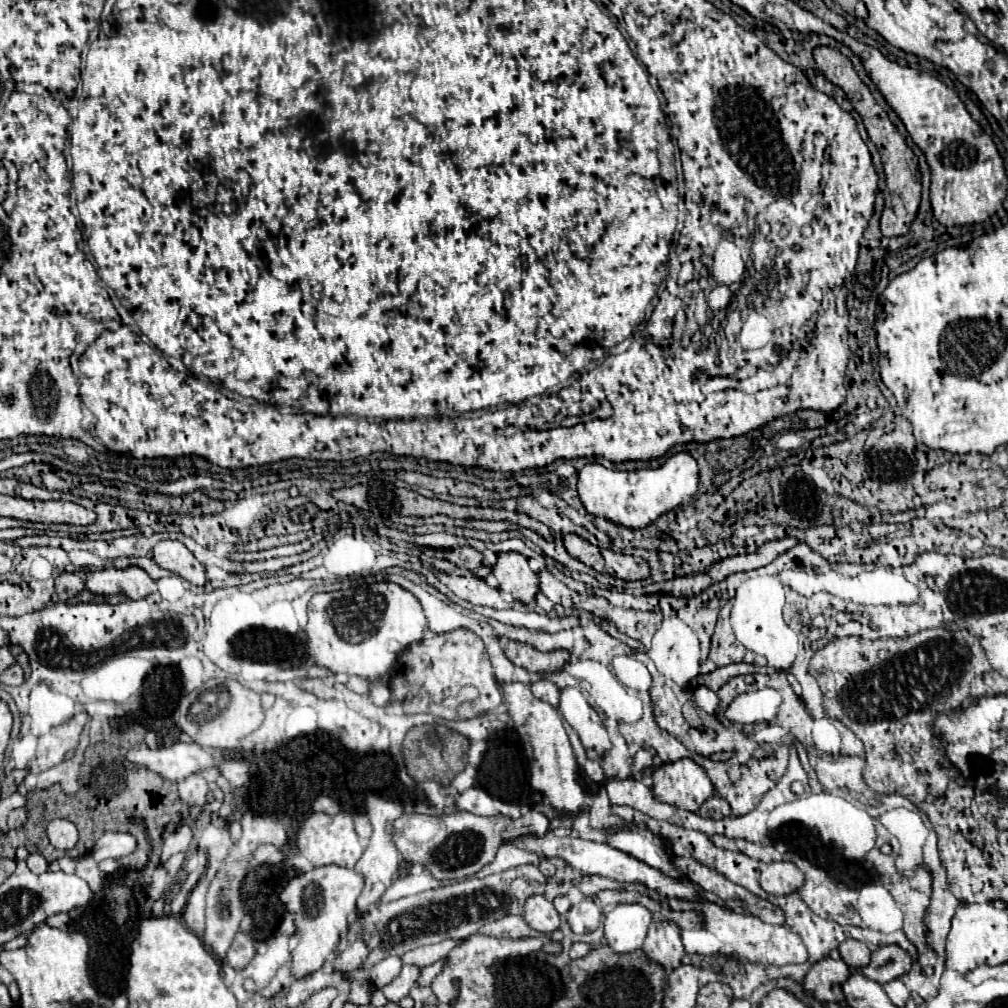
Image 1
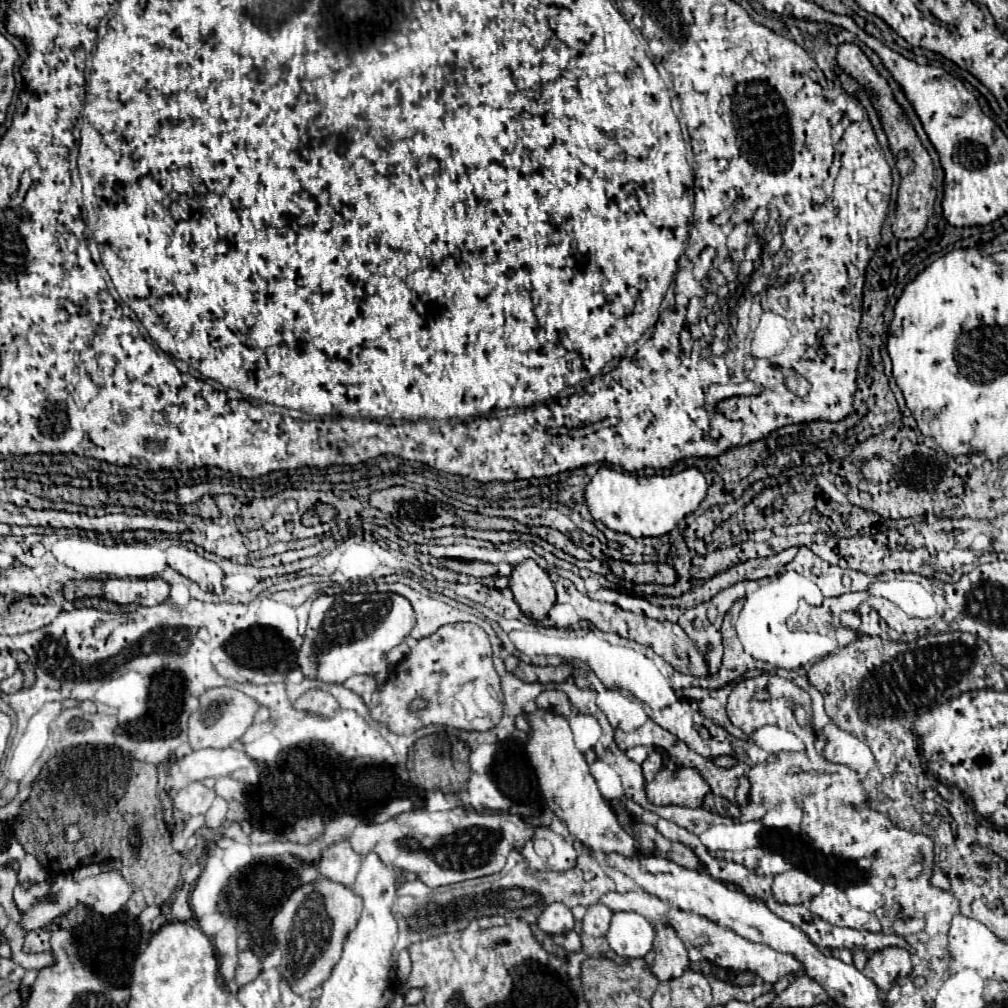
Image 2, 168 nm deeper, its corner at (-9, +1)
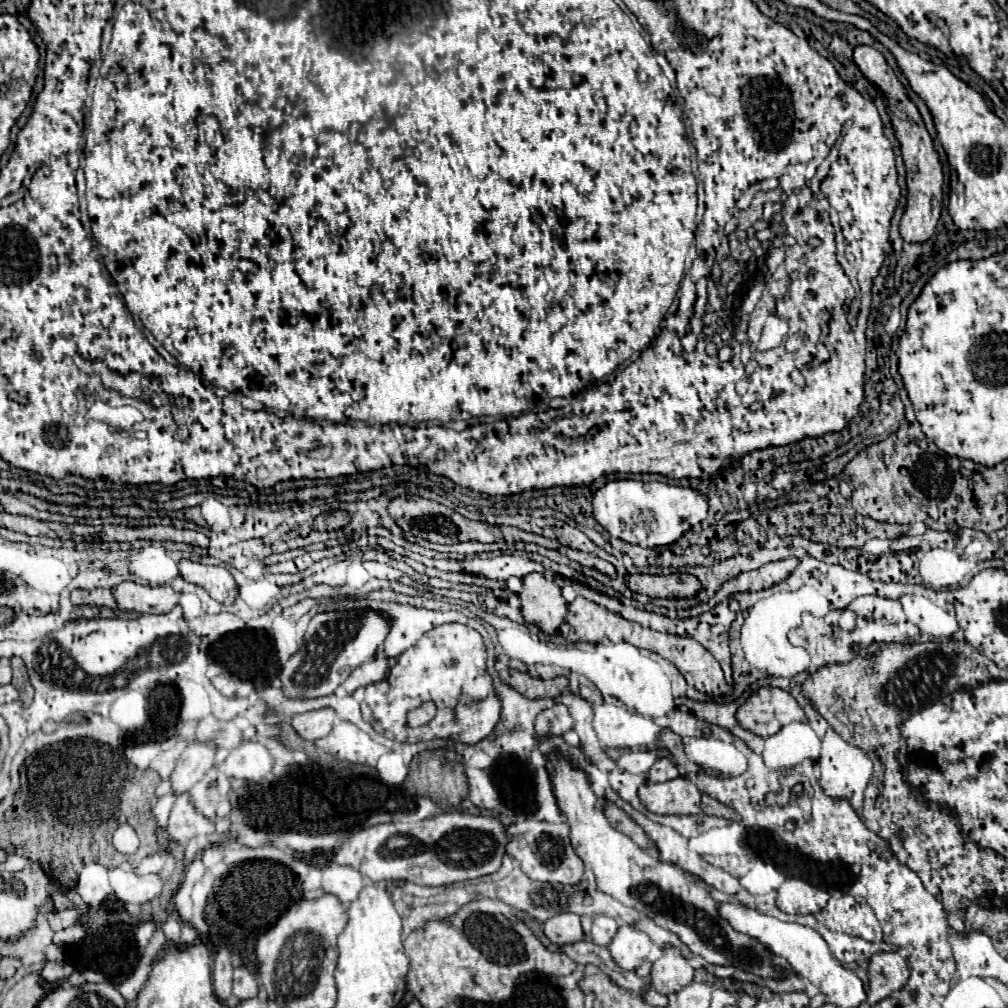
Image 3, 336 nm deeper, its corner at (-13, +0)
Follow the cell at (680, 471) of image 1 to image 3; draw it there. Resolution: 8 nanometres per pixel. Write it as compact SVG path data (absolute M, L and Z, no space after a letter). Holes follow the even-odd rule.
M614 480L602 486L592 500L594 518L610 536L644 548L670 546L684 536L694 524L700 524L708 512L708 500L692 490L668 486L662 482L638 482L638 480Z

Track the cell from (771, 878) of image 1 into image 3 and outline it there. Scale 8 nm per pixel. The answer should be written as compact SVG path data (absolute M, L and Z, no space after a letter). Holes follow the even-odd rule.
M786 878L786 882L778 888L778 908L786 914L816 914L820 912L830 894L826 890L814 888L804 880Z

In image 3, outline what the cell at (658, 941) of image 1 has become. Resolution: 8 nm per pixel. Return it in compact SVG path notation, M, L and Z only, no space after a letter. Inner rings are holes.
M666 946L664 954L652 964L650 982L660 994L674 994L688 986L694 978L694 968L678 948Z

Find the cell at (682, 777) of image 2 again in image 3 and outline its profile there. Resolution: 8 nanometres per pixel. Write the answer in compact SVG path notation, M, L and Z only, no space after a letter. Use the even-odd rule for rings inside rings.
M674 778L662 784L642 784L638 790L640 802L654 814L700 814L700 792L688 778Z

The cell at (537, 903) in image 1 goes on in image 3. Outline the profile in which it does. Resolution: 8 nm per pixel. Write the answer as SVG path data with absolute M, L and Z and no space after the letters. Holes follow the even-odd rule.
M562 912L544 922L544 934L550 938L550 942L558 946L574 944L584 938L582 926L580 926L580 916L572 912Z

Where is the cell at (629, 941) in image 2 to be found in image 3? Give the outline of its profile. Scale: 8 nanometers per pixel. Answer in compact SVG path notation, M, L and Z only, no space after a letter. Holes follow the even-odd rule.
M622 924L616 932L616 938L608 944L614 962L624 970L636 970L648 958L650 948L652 942L648 934L628 924Z

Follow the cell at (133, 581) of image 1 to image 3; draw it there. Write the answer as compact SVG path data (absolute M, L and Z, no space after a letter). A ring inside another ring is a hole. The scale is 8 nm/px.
M122 582L112 588L112 592L120 610L134 610L140 614L166 614L178 604L178 594L170 586Z

